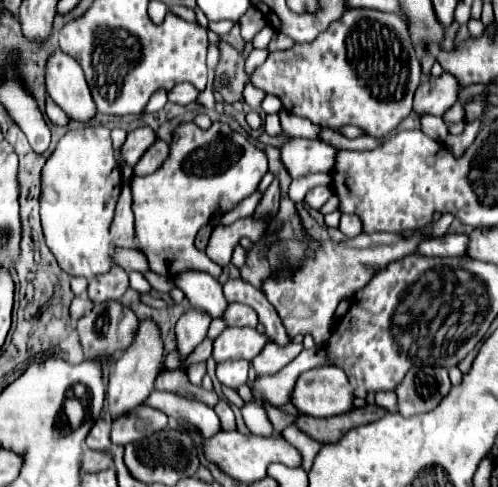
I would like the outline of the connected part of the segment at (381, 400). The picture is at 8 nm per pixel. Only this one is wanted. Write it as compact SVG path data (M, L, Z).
M379 392L375 394L375 402L383 408L387 408L391 414L397 410L397 394L395 392Z

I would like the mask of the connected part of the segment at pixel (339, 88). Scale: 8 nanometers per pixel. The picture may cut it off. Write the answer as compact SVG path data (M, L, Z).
M347 8L343 16L329 24L329 28L313 42L295 44L293 48L281 52L271 52L269 58L253 70L251 82L267 94L275 94L287 112L303 116L313 124L329 128L353 124L363 128L369 136L383 138L405 116L411 114L413 94L421 84L421 76L421 62L415 54L409 26L403 18L371 8Z

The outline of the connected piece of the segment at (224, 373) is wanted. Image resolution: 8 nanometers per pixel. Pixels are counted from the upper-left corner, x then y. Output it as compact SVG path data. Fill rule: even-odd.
M245 360L219 362L217 364L217 378L221 384L225 384L229 388L239 388L241 384L247 382L247 370L249 370L249 362L245 362Z

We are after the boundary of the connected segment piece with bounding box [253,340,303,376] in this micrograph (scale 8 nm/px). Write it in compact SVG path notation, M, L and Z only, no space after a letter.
M269 340L267 346L263 348L263 352L253 360L253 368L255 368L257 376L277 374L289 362L293 362L301 350L303 350L303 346L295 344L295 342L291 342L287 346L277 346L275 342Z

